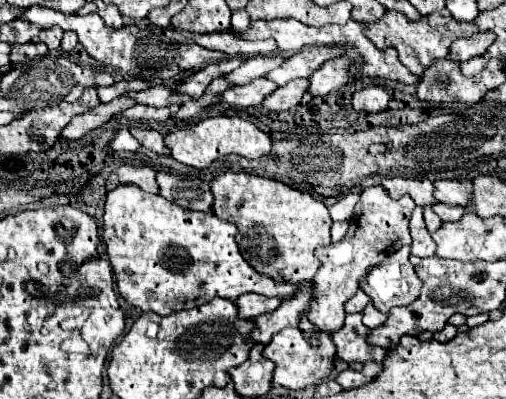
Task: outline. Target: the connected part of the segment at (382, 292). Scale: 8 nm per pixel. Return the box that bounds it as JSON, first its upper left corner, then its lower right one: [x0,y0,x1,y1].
[360,247,422,313]

